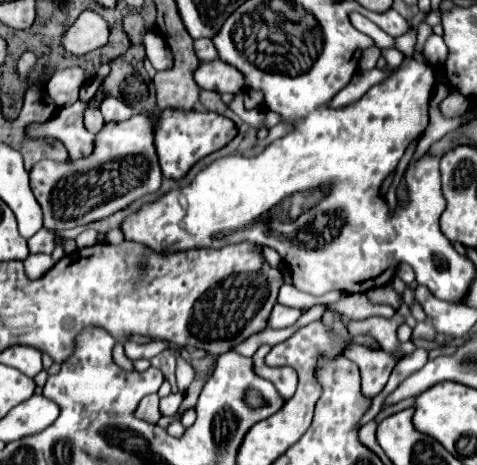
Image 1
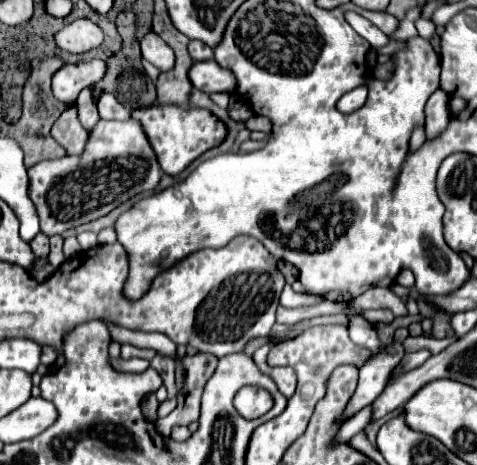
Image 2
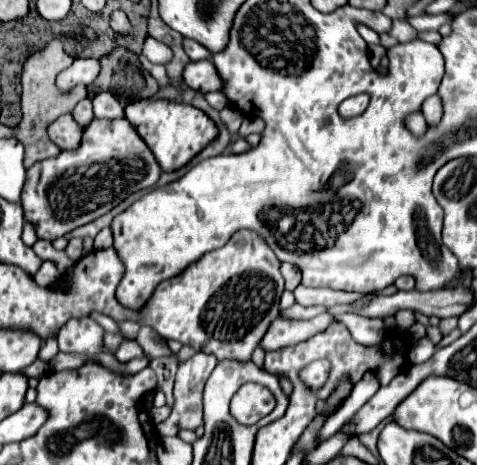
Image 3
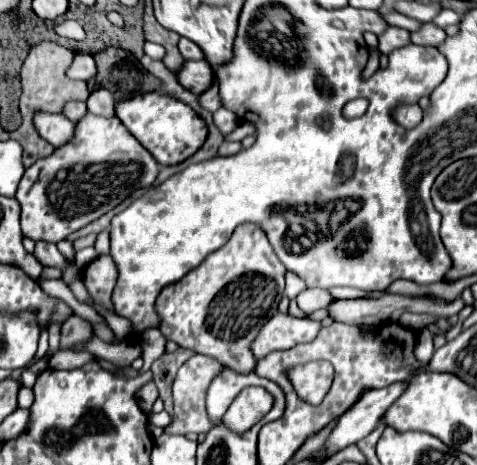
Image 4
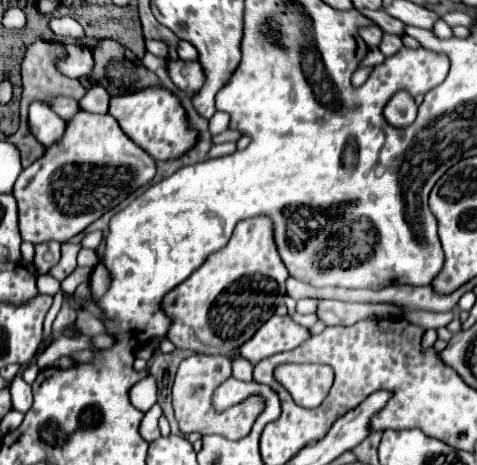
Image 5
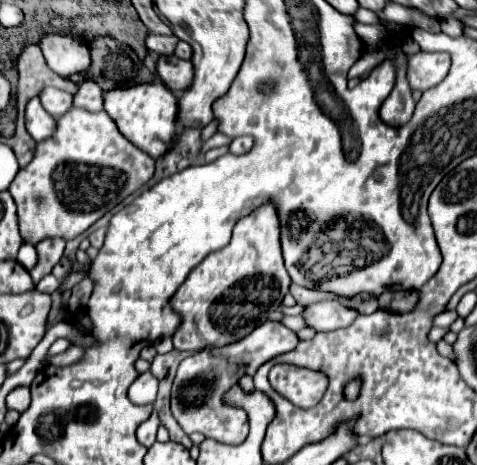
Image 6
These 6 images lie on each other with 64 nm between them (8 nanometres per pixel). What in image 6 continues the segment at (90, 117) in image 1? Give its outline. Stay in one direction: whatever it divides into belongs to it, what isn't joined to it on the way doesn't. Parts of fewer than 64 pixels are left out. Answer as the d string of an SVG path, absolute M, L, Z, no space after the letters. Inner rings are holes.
M46 88L44 94L40 94L40 100L42 100L42 106L44 106L54 118L64 116L64 114L72 108L72 94L64 92L64 90Z

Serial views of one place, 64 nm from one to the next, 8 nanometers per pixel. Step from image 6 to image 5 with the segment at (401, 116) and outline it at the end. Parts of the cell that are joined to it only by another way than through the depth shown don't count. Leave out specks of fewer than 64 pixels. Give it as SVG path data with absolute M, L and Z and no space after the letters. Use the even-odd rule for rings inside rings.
M406 92L396 94L384 108L384 116L386 120L396 126L396 128L406 128L410 126L416 116L418 116L418 106L414 102L414 98L410 98Z

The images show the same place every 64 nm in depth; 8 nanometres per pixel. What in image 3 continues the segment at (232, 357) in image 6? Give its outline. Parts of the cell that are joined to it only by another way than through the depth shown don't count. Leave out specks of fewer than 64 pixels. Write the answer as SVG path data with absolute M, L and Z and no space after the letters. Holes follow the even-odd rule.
M320 314L312 320L286 320L286 318L278 316L270 324L268 332L264 334L262 348L274 350L274 348L298 344L300 340L306 340L308 336L314 336L316 332L320 332L324 328L328 328L326 326L326 314ZM196 352L192 358L180 362L174 384L174 408L172 414L156 424L160 436L176 436L178 430L194 430L202 426L202 390L204 382L216 366L216 356ZM244 384L232 398L230 412L242 424L254 424L264 418L275 407L276 400L272 392L260 384Z

